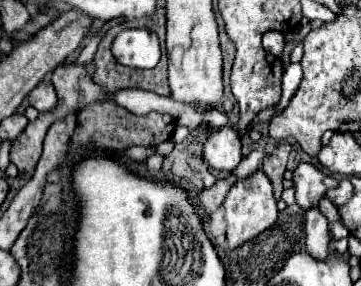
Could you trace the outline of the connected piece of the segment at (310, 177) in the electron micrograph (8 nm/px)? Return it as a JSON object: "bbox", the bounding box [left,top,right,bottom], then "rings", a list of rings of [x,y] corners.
{"bbox":[294,164,338,210],"rings":[[[298,164],[294,170],[294,188],[296,188],[296,202],[308,210],[318,204],[318,200],[326,194],[326,190],[338,186],[338,180],[326,176],[312,164]]]}

